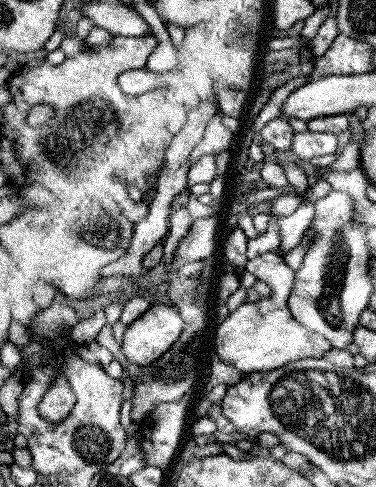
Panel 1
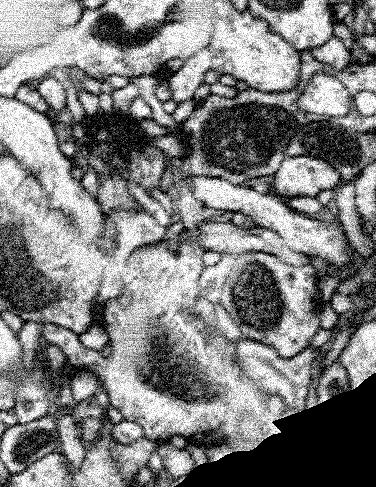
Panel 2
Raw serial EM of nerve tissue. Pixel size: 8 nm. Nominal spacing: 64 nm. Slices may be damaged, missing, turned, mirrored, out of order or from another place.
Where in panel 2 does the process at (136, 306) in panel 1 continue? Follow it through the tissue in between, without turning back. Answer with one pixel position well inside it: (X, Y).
(301, 204)

